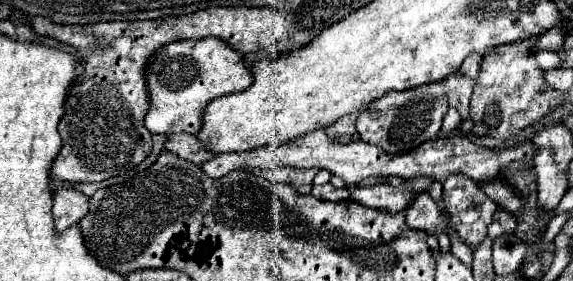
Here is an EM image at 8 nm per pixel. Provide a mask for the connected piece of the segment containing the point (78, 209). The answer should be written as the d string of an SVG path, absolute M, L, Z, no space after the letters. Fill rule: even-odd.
M60 189L54 193L54 229L64 233L68 227L76 225L88 213L88 197L74 189Z

